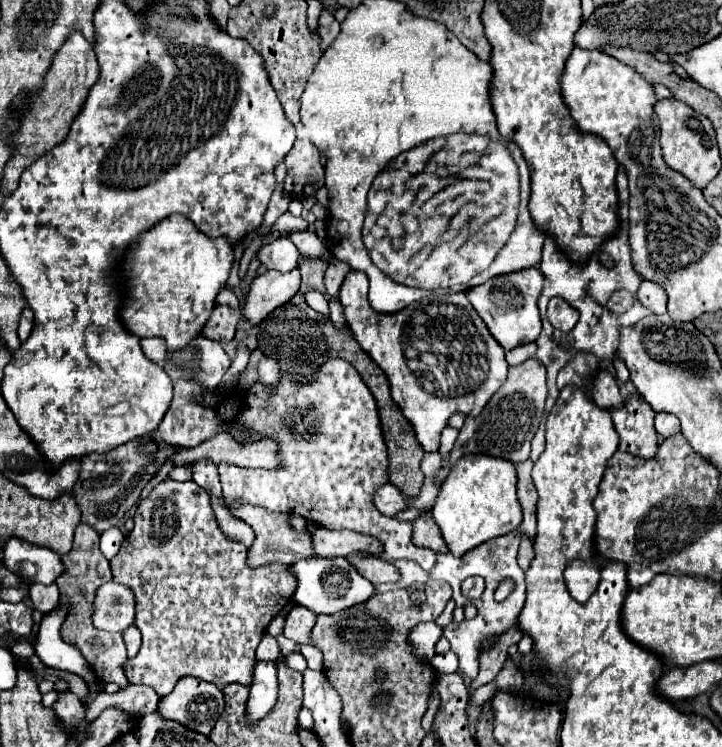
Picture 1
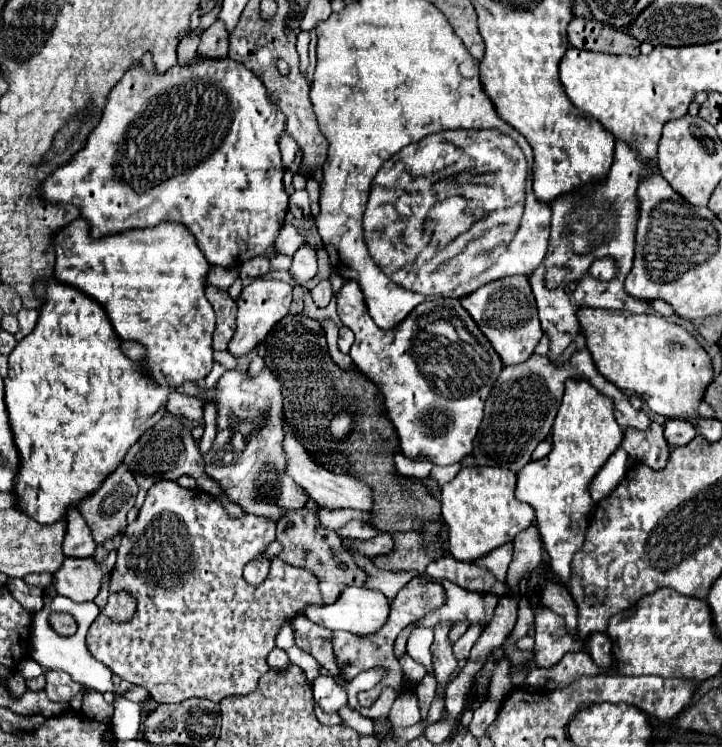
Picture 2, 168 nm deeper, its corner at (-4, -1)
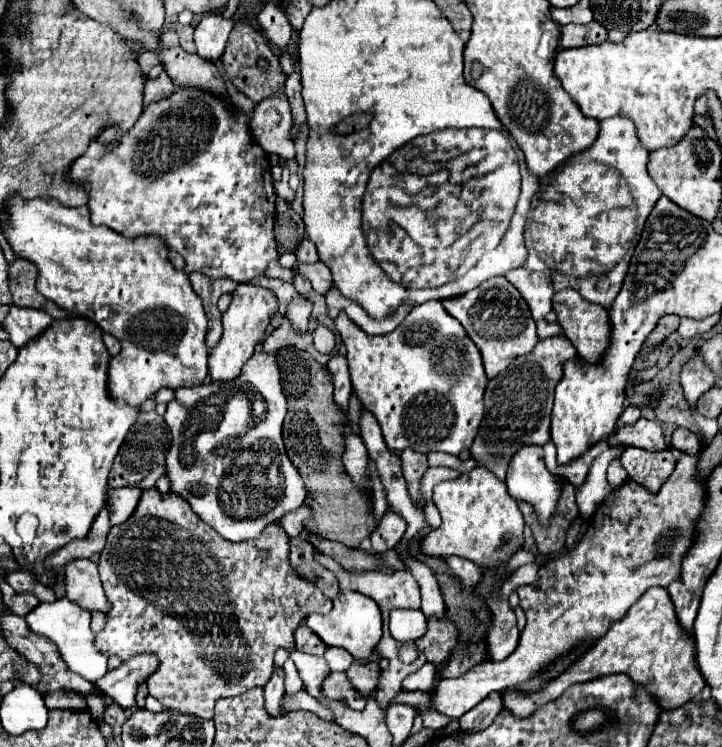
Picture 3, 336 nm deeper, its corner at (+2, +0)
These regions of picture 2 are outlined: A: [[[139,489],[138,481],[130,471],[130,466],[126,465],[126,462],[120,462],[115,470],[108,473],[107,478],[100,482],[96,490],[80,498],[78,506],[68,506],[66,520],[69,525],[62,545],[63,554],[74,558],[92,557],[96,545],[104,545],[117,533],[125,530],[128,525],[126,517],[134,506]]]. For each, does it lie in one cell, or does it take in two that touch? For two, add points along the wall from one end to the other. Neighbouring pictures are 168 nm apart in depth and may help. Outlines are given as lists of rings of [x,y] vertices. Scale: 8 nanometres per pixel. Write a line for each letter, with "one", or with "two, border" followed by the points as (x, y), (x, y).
A: two, border (78, 506), (78, 510), (96, 544)

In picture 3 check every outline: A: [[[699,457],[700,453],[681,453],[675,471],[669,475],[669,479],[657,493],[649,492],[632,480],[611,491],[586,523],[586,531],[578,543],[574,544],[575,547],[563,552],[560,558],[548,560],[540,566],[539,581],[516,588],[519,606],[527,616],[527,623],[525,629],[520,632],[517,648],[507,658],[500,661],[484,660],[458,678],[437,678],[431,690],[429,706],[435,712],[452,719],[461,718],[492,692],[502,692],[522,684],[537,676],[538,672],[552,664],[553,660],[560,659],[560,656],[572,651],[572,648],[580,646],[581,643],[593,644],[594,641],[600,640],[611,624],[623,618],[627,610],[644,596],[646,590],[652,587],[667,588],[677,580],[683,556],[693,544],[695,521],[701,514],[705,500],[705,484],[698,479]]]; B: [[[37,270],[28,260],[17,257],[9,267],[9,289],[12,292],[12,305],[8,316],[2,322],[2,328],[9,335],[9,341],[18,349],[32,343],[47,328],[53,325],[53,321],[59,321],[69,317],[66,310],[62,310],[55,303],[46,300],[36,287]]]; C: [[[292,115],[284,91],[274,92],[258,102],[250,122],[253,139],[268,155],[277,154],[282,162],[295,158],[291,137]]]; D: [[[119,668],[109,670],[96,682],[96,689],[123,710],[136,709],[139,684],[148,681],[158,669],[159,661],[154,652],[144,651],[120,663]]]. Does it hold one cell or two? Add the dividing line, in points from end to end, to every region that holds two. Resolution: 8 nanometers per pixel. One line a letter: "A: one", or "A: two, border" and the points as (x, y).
A: one
B: two, border (12, 305), (44, 309), (54, 320)
C: one
D: one

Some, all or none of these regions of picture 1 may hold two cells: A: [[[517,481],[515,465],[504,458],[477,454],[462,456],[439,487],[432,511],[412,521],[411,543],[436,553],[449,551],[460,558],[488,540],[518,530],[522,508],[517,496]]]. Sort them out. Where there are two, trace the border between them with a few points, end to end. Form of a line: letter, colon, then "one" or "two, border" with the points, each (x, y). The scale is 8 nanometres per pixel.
A: two, border (430, 513), (440, 529), (448, 550)

